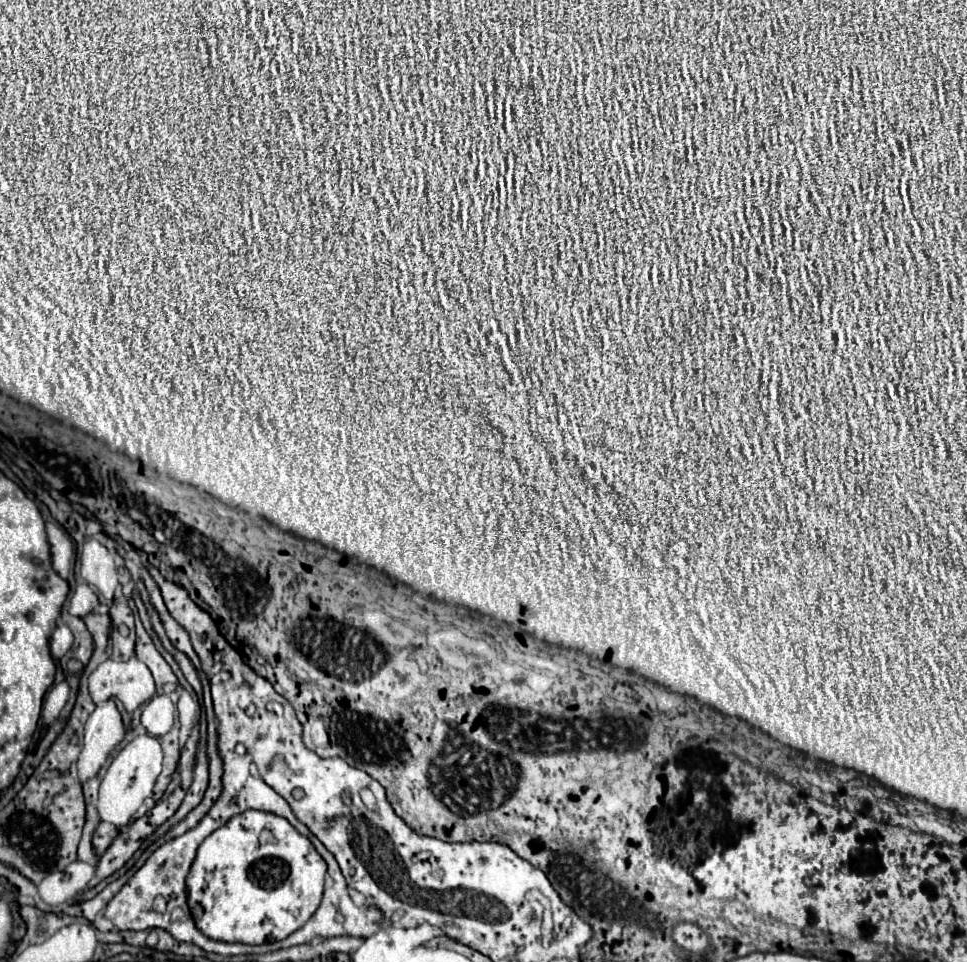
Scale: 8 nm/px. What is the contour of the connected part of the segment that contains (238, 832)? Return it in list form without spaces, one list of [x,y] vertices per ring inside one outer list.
[[[245,810],[233,816],[223,828],[207,836],[199,846],[197,858],[187,876],[189,908],[197,928],[213,940],[241,944],[265,944],[283,940],[299,930],[319,908],[325,872],[327,864],[311,840],[301,836],[287,822],[287,818],[261,810]]]

